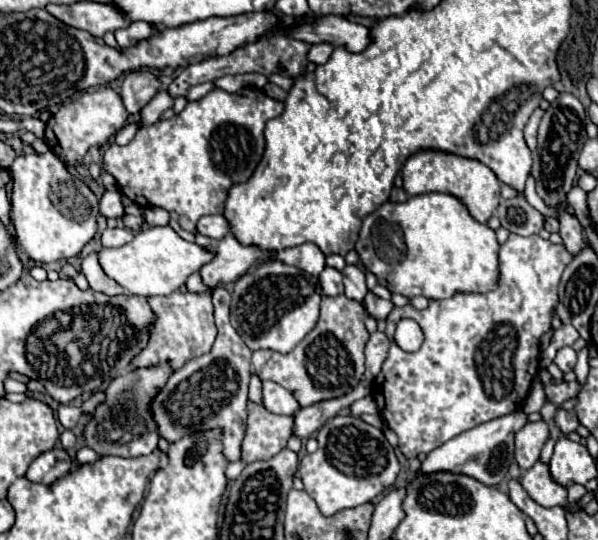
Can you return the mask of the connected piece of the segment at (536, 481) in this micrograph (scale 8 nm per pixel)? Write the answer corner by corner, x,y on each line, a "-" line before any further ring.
540,461
520,477
520,483
526,493
542,507
564,507
568,503
566,489
550,477
548,465

